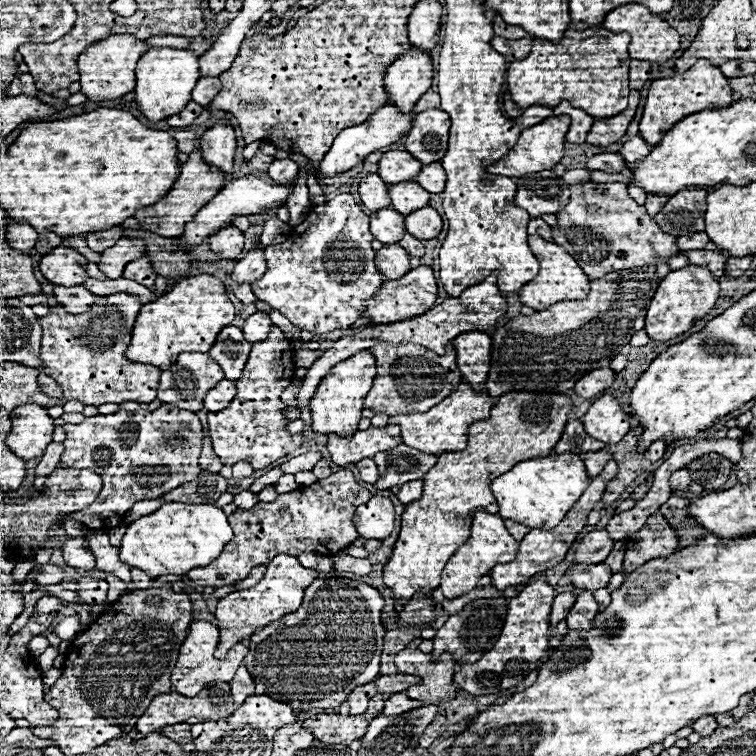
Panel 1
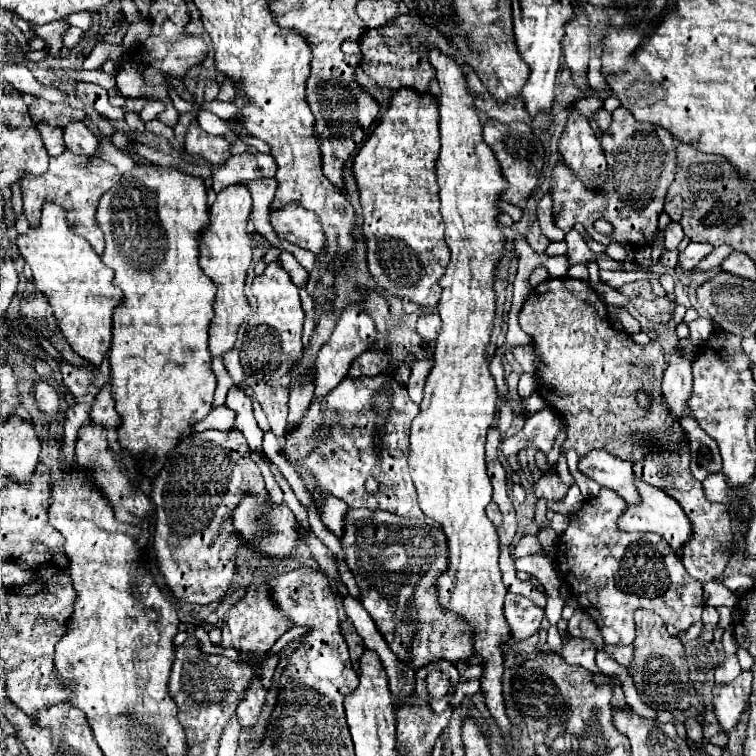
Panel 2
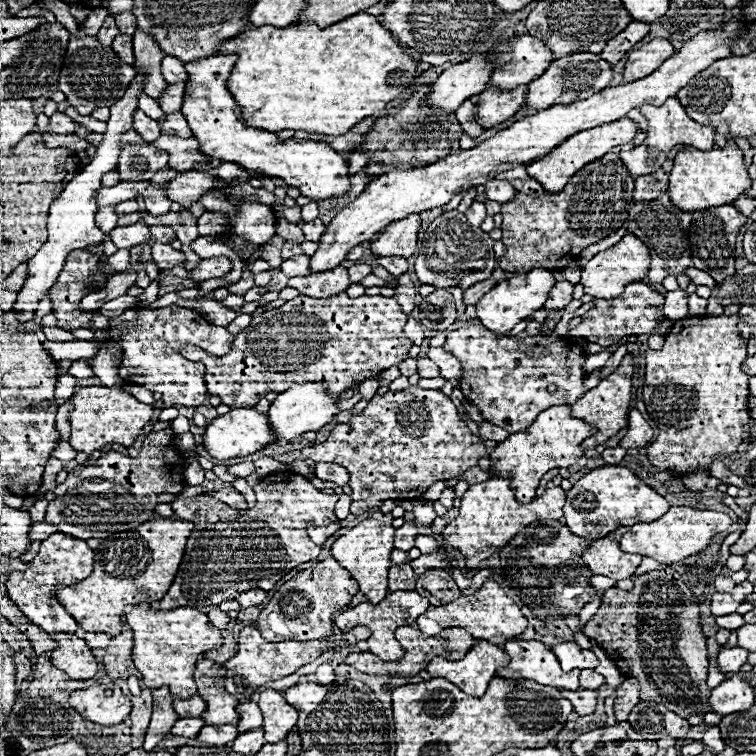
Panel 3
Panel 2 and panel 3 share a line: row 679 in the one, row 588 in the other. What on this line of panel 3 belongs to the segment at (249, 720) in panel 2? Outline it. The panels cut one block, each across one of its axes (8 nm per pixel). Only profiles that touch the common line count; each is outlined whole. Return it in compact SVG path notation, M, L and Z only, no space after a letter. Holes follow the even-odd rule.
M254 588L254 590L242 592L242 596L238 596L236 600L240 602L240 606L242 606L242 608L252 608L252 606L260 606L260 604L264 602L264 598L266 598L266 592L264 592L264 590Z

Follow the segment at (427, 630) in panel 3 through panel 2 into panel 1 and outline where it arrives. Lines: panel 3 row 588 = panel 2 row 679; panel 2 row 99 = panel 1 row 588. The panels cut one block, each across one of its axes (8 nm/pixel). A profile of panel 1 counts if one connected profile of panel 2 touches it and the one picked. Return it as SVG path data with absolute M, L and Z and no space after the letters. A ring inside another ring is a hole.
M478 512L472 522L470 538L460 550L454 552L454 556L448 560L446 568L442 570L442 584L440 590L444 592L446 598L458 598L466 592L470 592L478 580L488 574L496 564L506 564L516 558L518 552L518 542L508 534L504 520L498 514L488 514L488 512Z

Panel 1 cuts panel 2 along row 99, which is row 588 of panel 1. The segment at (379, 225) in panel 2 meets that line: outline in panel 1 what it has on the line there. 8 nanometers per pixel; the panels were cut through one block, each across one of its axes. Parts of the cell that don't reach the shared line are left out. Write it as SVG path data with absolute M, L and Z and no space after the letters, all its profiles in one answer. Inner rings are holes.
M502 394L490 412L490 418L470 426L466 450L438 456L438 462L424 478L422 498L410 502L402 514L402 530L392 556L384 566L384 584L392 588L398 602L408 602L418 590L430 592L438 588L438 578L450 560L450 554L468 540L474 514L498 512L490 482L522 460L548 456L560 440L572 410L574 402L566 394Z

